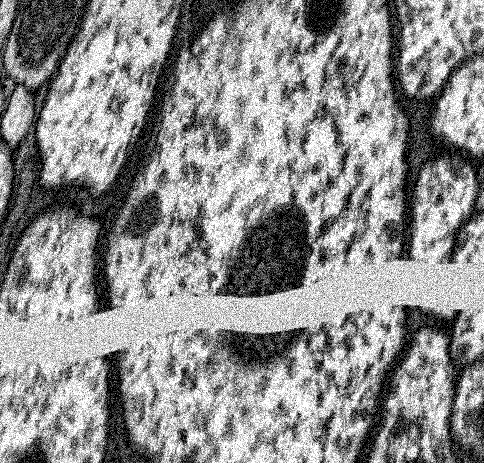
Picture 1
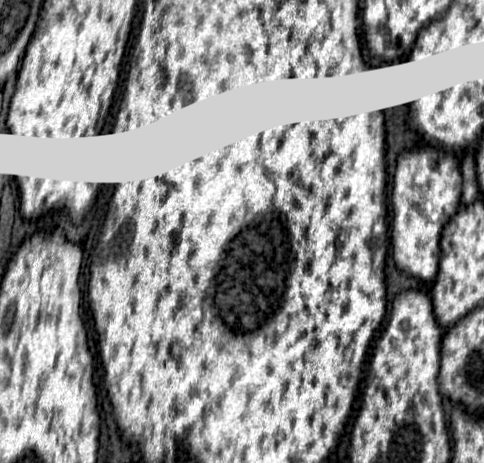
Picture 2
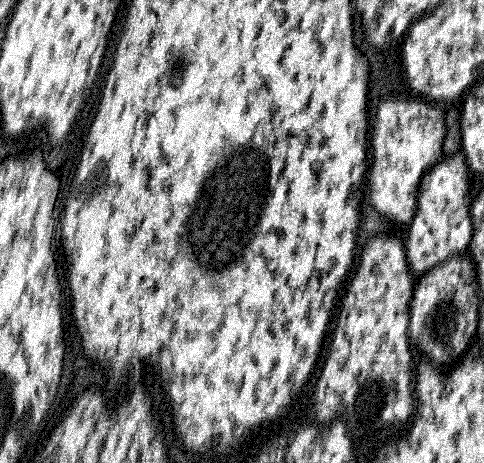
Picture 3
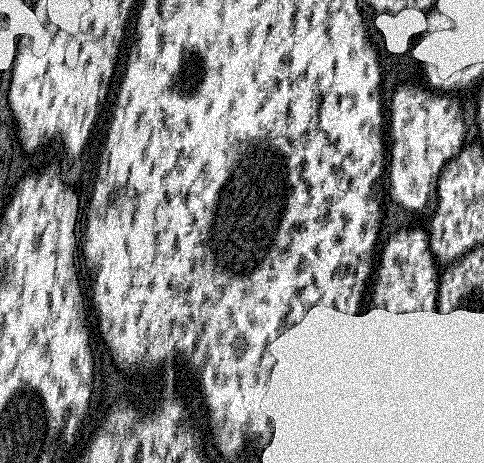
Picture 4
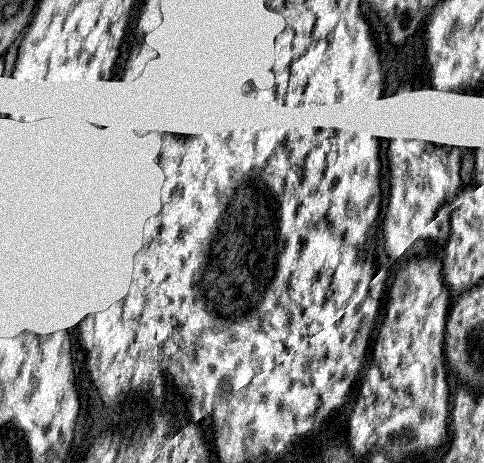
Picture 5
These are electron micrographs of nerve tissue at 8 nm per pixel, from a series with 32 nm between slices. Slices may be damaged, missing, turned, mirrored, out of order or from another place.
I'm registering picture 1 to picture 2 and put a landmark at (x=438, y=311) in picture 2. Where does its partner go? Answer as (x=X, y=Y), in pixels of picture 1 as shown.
(x=454, y=347)

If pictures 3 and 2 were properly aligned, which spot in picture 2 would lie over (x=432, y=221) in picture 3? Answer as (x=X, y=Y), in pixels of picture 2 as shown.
(x=455, y=270)

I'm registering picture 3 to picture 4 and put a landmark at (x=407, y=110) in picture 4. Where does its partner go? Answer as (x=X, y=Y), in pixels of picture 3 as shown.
(x=390, y=113)

